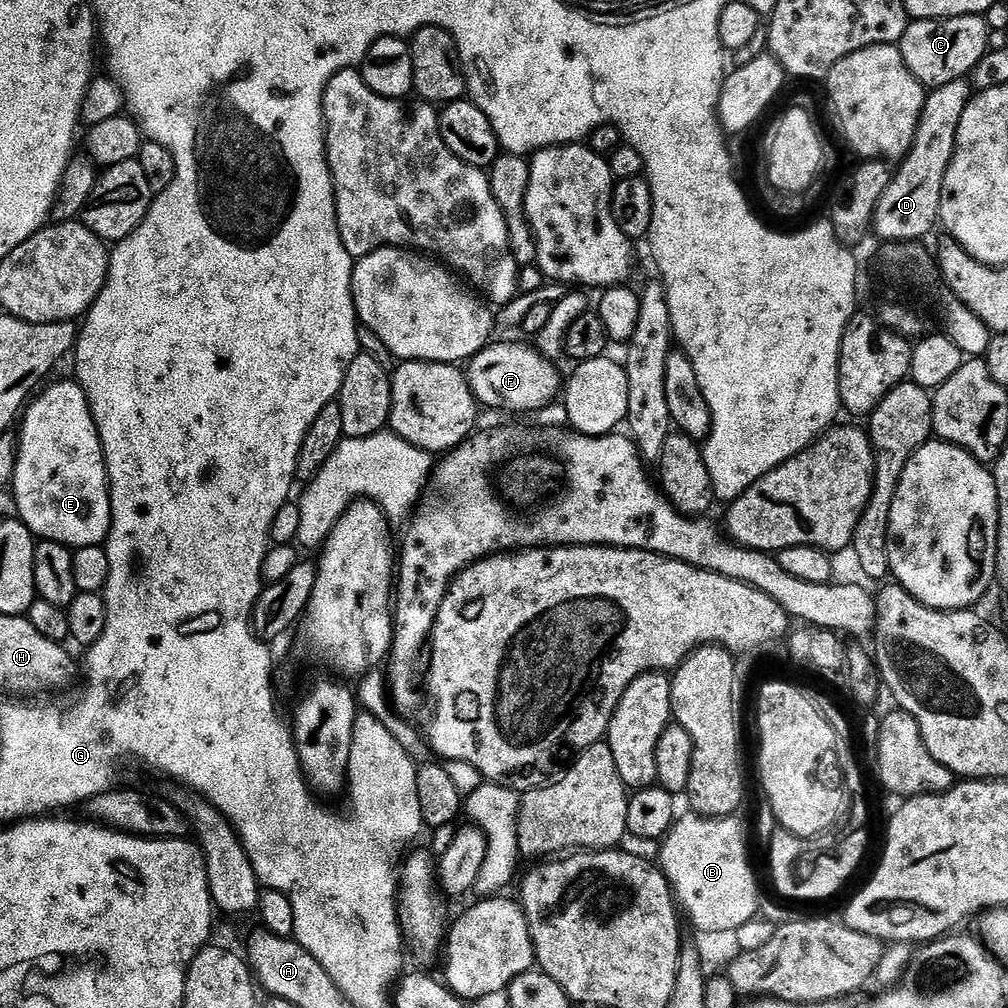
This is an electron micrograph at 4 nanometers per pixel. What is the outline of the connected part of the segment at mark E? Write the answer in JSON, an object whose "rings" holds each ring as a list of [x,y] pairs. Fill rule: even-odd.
{"rings":[[[75,379],[51,384],[27,405],[22,416],[22,428],[18,431],[16,445],[16,465],[10,485],[10,496],[16,499],[15,515],[40,540],[65,544],[73,550],[101,546],[107,541],[112,525],[112,496],[108,492],[108,468],[104,464],[98,426],[92,417],[86,394]]]}

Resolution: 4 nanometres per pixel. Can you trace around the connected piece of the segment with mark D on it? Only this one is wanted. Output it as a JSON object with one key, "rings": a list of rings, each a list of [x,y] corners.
{"rings":[[[966,78],[933,89],[925,99],[919,128],[912,148],[899,163],[897,174],[885,185],[873,229],[880,232],[930,232],[939,223],[942,184],[956,149],[957,130],[966,106],[972,100],[974,87]]]}

